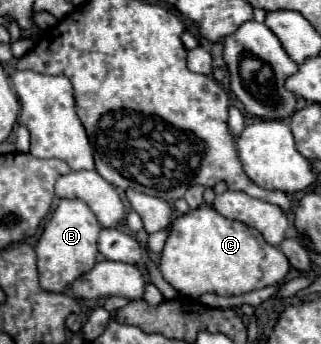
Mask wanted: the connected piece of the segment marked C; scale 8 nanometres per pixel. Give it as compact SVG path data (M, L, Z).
M211 206L191 210L173 222L159 262L163 278L177 292L191 298L199 298L207 292L241 296L257 288L277 286L287 276L289 268L285 254L281 254L277 246L269 246L255 228L223 218Z

